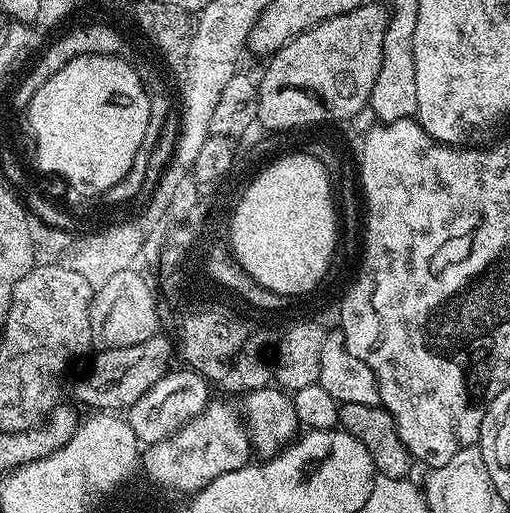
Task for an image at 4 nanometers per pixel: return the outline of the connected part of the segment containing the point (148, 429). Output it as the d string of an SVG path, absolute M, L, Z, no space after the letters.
M182 369L168 370L165 376L161 376L161 380L157 380L157 384L153 384L153 388L149 388L149 392L145 392L145 396L141 396L141 400L137 400L137 404L133 404L125 412L129 428L133 428L137 440L144 447L173 436L182 426L189 424L193 416L197 416L207 407L209 401L207 379L193 369Z

